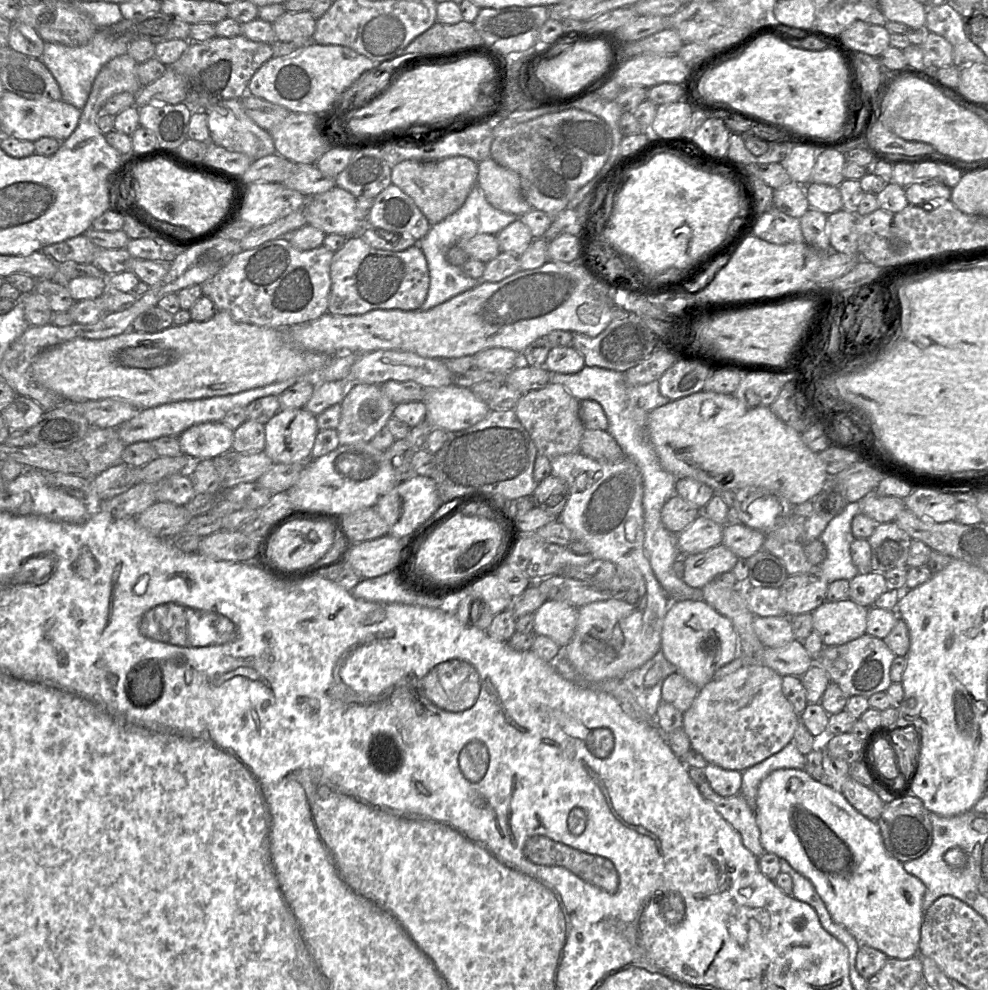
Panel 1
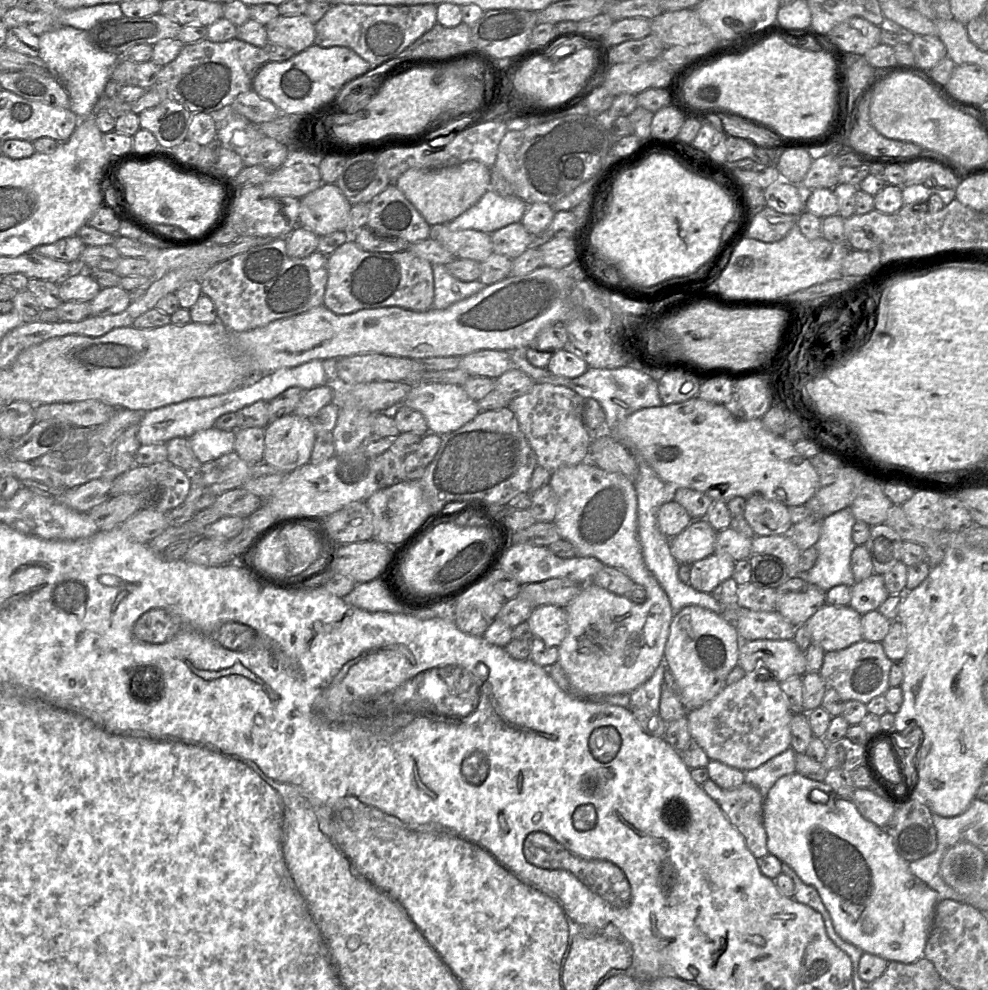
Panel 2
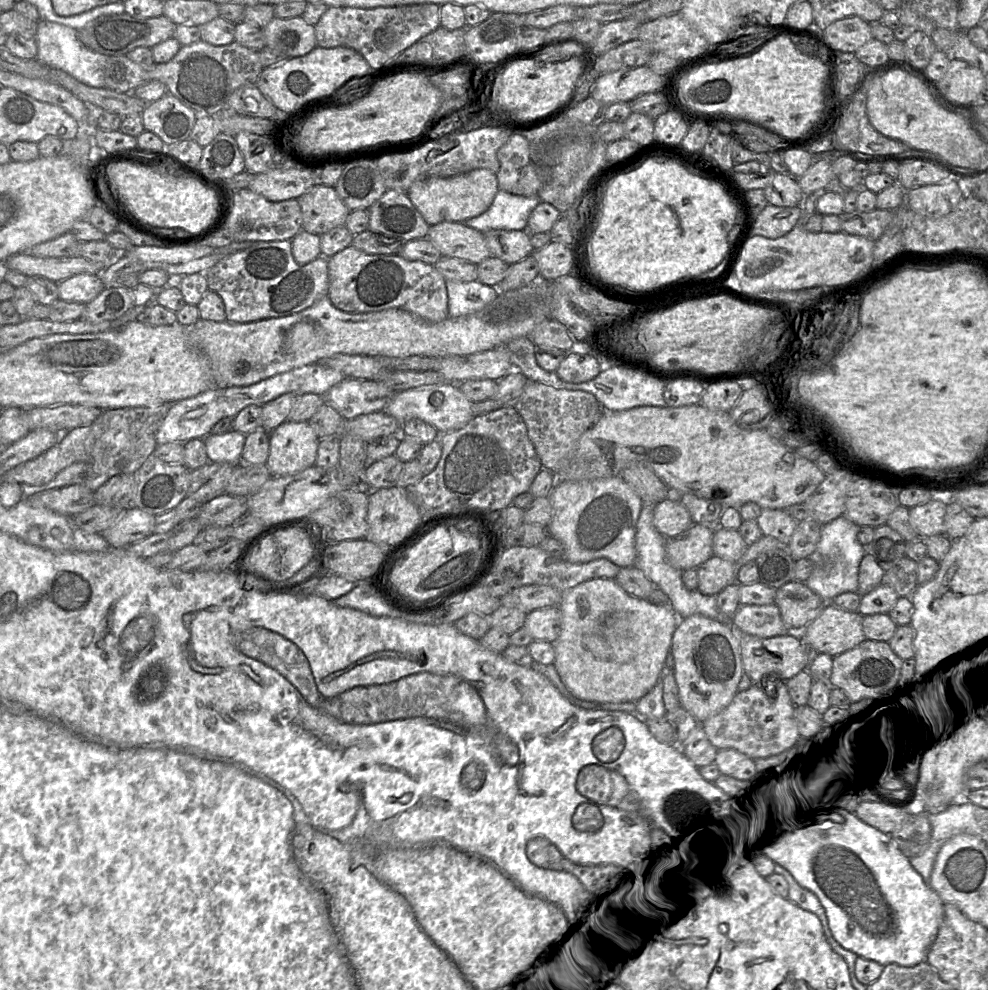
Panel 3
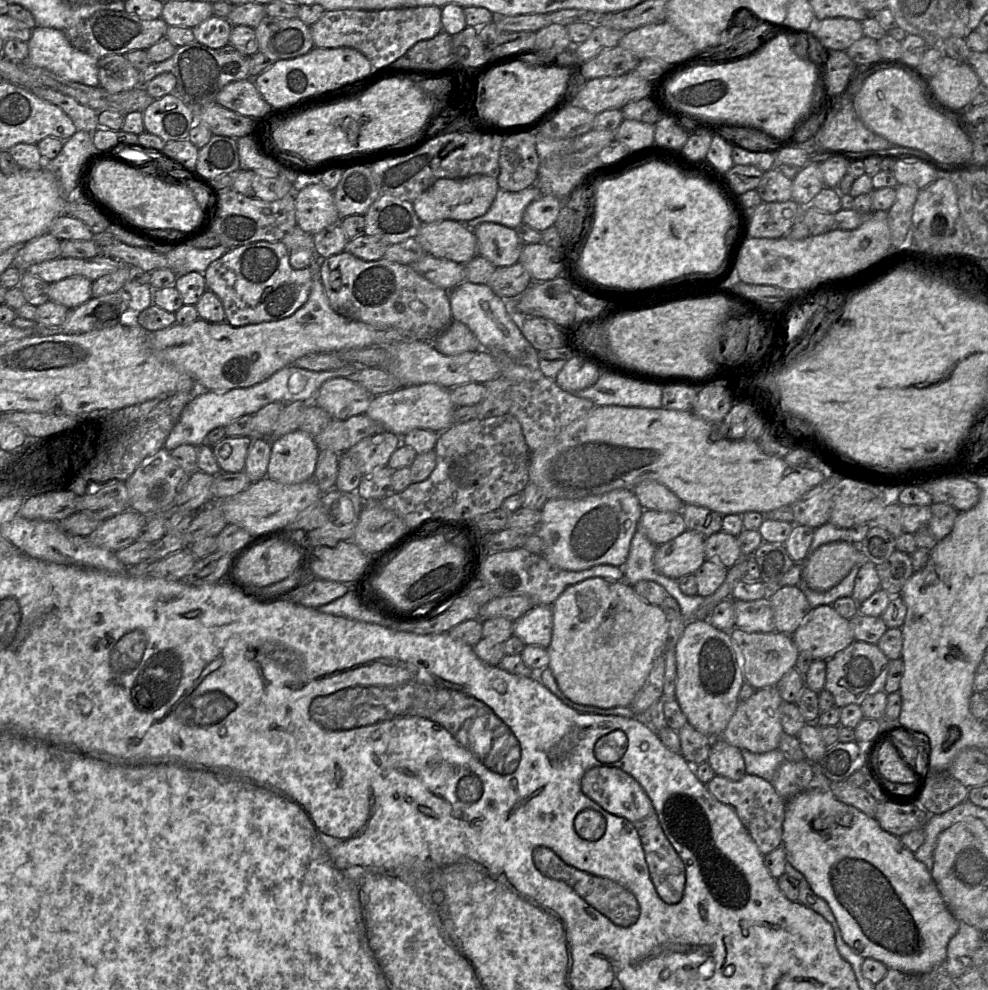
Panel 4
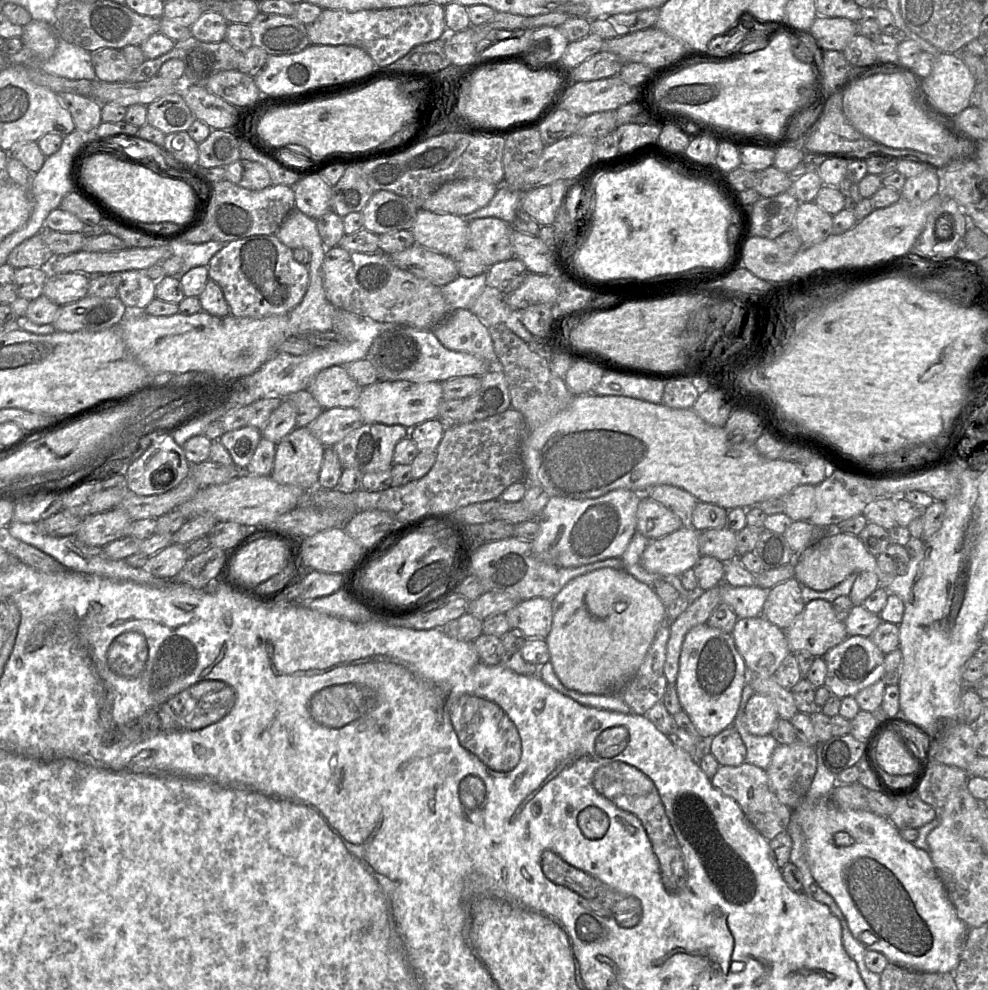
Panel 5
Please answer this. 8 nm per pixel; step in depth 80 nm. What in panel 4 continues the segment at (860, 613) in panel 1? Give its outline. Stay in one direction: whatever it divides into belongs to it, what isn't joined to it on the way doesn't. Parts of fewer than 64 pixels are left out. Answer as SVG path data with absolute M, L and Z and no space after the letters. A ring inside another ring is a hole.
M829 604L812 607L799 627L792 634L792 639L798 651L809 652L813 660L830 659L855 640L850 627L850 620L841 616Z

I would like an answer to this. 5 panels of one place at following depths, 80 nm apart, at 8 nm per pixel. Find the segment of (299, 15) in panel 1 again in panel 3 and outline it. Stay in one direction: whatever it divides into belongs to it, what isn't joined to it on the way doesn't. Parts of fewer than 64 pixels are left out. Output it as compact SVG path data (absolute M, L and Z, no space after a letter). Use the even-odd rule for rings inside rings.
M274 17L262 29L266 46L284 53L287 57L303 56L316 44L315 27L303 17Z

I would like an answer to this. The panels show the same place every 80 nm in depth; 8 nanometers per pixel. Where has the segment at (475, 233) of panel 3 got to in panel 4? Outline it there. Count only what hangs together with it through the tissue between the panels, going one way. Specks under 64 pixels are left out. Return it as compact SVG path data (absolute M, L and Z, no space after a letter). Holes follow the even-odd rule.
M455 220L422 223L414 237L426 254L466 264L477 255L477 240L472 229Z

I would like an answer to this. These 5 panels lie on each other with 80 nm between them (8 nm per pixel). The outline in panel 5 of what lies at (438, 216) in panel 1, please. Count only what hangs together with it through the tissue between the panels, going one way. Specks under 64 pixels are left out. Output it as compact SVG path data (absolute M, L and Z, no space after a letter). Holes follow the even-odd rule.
M479 178L446 182L432 193L420 209L465 216L486 206L498 186Z

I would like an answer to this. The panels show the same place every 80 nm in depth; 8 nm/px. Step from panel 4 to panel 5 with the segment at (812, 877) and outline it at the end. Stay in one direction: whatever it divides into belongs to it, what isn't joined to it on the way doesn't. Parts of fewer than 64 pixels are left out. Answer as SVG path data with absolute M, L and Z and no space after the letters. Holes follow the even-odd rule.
M825 798L820 799L818 802L806 802L803 800L795 809L792 809L792 811L794 820L800 825L805 836L805 857L814 880L834 899L846 918L852 936L866 951L878 951L882 953L890 963L916 971L938 973L955 971L970 927L958 917L955 906L927 851L919 849L913 843L904 840L899 834L899 829L897 829L888 818L884 818L868 809L841 810L833 804L830 798Z

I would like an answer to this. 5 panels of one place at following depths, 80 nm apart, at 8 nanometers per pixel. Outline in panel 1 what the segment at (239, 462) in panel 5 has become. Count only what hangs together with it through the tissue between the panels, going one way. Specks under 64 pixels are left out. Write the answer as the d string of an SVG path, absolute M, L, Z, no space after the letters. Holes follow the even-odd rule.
M220 422L191 426L178 436L183 454L193 461L213 459L232 449L233 430Z

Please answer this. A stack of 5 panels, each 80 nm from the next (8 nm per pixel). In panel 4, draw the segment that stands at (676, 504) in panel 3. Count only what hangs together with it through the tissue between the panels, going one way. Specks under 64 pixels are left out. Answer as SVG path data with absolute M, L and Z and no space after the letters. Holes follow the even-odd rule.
M645 509L639 527L656 545L666 543L687 530L681 512Z

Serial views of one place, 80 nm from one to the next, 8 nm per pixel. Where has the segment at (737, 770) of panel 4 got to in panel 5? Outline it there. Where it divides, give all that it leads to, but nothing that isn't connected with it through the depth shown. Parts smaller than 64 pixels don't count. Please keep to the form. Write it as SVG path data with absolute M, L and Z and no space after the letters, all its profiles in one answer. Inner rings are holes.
M733 724L708 741L708 751L721 766L739 766L745 762L747 749Z

